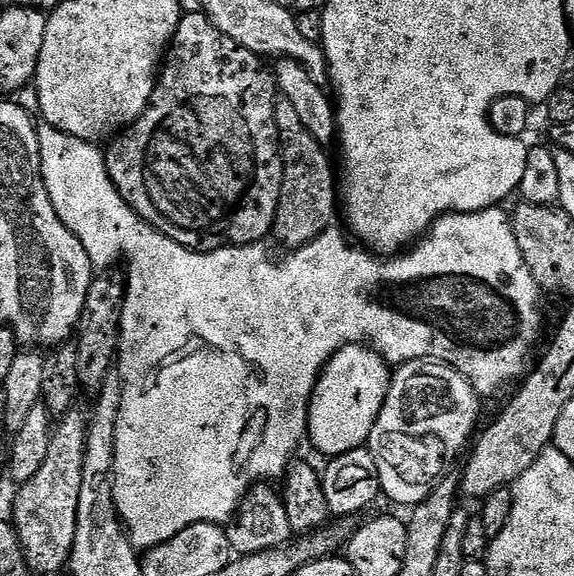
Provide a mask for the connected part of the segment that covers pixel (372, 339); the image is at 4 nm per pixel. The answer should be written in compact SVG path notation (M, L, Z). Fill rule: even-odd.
M45 124L38 126L38 143L40 144L40 156L42 157L42 179L48 188L48 196L52 200L52 208L56 208L56 212L60 216L60 220L65 224L71 232L80 240L80 244L86 246L86 251L90 254L90 261L98 268L110 268L117 258L126 257L126 266L130 271L124 274L126 283L126 303L124 304L124 312L122 313L122 335L118 341L118 352L116 355L116 372L122 377L122 391L124 392L124 400L120 400L120 416L116 420L116 448L114 449L114 499L116 500L116 508L118 509L118 517L128 527L130 542L134 545L135 550L145 552L154 546L164 544L168 540L172 540L172 536L176 536L176 532L184 532L184 528L188 528L192 524L200 524L201 522L217 522L226 524L237 514L239 506L242 504L243 498L255 484L266 484L275 478L281 479L291 462L295 461L298 445L308 438L308 427L310 425L310 397L314 394L314 389L322 376L322 371L330 363L330 357L337 350L343 350L346 346L356 346L365 344L378 351L387 363L401 364L403 362L421 362L423 360L437 360L445 362L447 366L451 366L453 370L459 370L469 382L473 382L474 391L480 396L486 394L494 394L501 386L506 386L509 382L514 382L523 377L527 373L528 367L531 365L530 357L534 354L534 349L538 346L538 337L542 334L542 297L544 291L538 285L536 279L532 276L532 272L528 268L528 264L524 260L524 256L520 250L520 244L514 235L514 223L509 213L505 214L502 208L492 210L481 210L480 212L472 212L471 214L446 214L443 218L439 218L433 226L430 227L428 233L413 248L407 249L405 252L399 253L397 256L379 256L377 253L371 252L366 248L359 248L357 245L350 246L351 239L338 231L338 228L331 228L319 236L316 240L312 240L307 246L300 246L289 251L287 258L282 258L277 262L276 259L270 258L270 254L265 250L265 245L255 244L253 246L223 246L220 250L208 250L199 252L189 250L187 246L176 244L168 236L164 236L155 230L153 226L148 225L142 217L140 217L128 203L122 199L118 190L112 184L110 174L106 171L106 156L93 142L85 142L76 136L66 134L62 130L57 130L54 126Z

